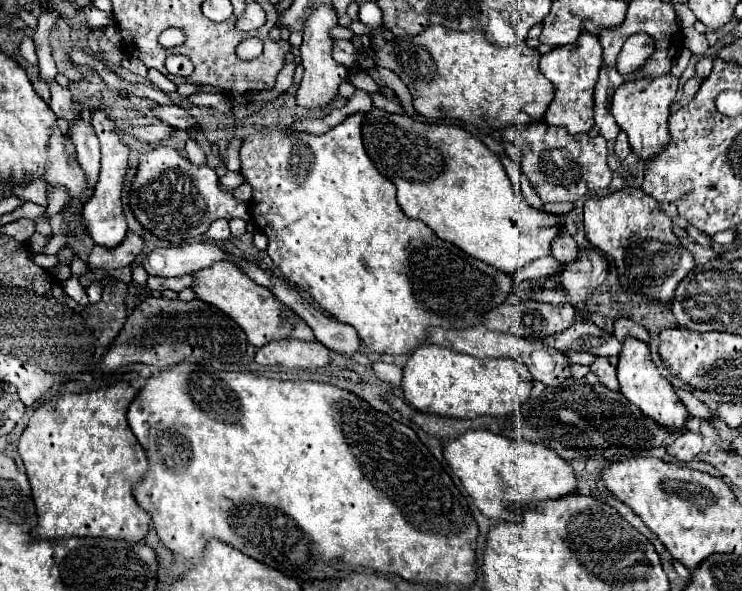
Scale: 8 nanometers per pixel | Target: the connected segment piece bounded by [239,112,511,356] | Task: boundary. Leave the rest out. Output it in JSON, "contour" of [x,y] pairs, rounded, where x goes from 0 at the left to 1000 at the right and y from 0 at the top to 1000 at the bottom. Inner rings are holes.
{"contour":[[[473,193],[468,196],[460,210],[454,210],[451,217],[446,217],[443,223],[427,230],[427,227],[416,227],[416,223],[400,223],[392,217],[344,217],[325,247],[325,298],[330,301],[333,311],[338,311],[341,318],[341,335],[336,342],[336,362],[338,362],[338,379],[344,382],[344,389],[354,393],[363,406],[360,416],[360,430],[365,433],[365,440],[371,443],[371,450],[379,457],[379,464],[406,484],[411,494],[416,494],[425,511],[441,525],[451,541],[465,545],[470,552],[476,552],[487,572],[487,579],[500,592],[500,596],[511,596],[511,599],[551,599],[562,582],[570,579],[570,555],[575,552],[597,552],[597,555],[629,555],[629,548],[648,548],[651,535],[678,514],[686,497],[689,497],[689,467],[662,453],[659,447],[651,447],[648,440],[627,430],[624,423],[619,423],[616,416],[594,406],[586,399],[586,393],[565,376],[565,372],[554,372],[543,362],[543,355],[538,352],[535,338],[532,338],[532,311],[527,305],[522,305],[516,294],[508,291],[508,284],[503,281],[503,274],[497,271],[489,240],[487,240],[487,203],[489,193]]]}

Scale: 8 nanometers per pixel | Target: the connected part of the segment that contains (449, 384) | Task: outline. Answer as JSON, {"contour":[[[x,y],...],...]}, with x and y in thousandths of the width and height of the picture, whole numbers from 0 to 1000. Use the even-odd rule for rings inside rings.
{"contour":[[[581,579],[562,585],[551,599],[540,646],[546,677],[557,690],[573,701],[611,707],[689,701],[713,673],[716,653],[716,629],[694,606],[640,606]]]}

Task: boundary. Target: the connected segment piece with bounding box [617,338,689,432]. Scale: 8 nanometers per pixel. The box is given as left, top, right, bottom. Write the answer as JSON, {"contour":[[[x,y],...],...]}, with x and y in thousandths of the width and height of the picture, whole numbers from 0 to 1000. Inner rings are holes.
{"contour":[[[856,572],[842,575],[840,592],[834,596],[832,640],[834,640],[834,653],[837,653],[840,670],[850,684],[856,684],[869,704],[875,704],[880,714],[894,721],[899,731],[918,731],[923,724],[923,717],[929,711],[929,697],[926,697],[923,684],[912,673],[912,667],[910,667],[907,653],[902,650],[902,643],[880,616],[872,582],[867,582]]]}

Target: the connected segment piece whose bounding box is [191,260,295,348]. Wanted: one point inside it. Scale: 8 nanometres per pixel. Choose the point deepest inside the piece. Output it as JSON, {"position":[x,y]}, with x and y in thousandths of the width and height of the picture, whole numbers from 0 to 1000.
{"position":[301,481]}

